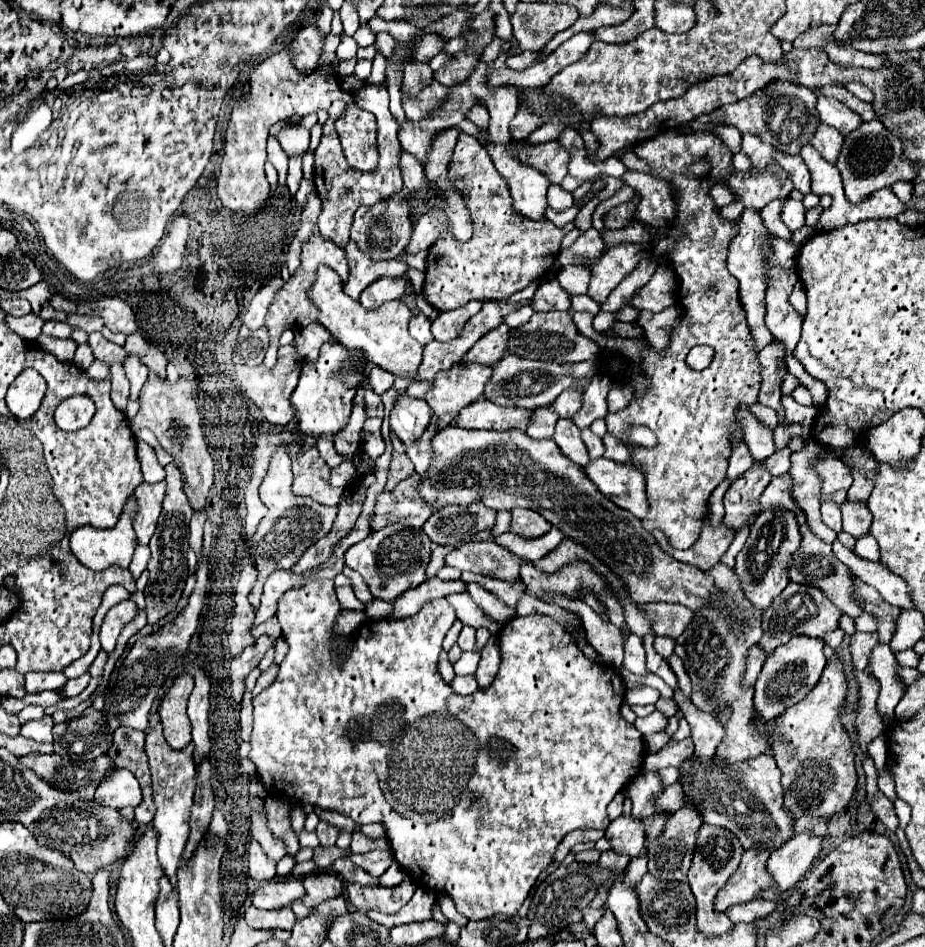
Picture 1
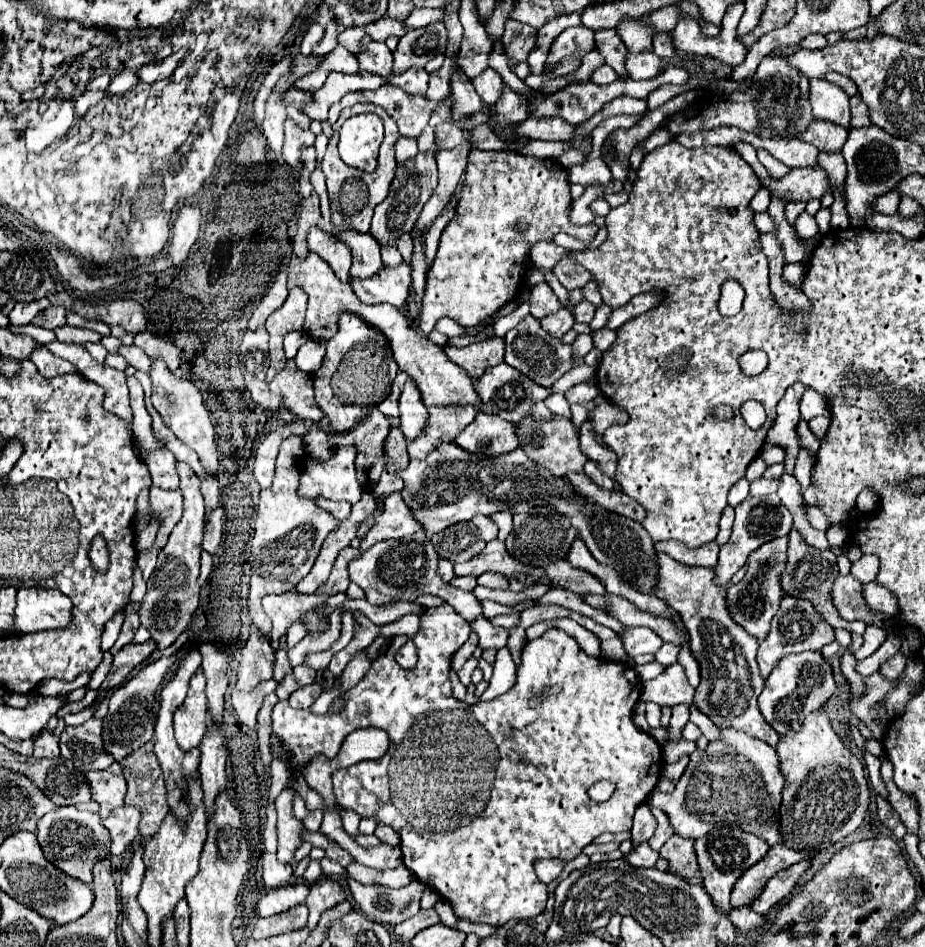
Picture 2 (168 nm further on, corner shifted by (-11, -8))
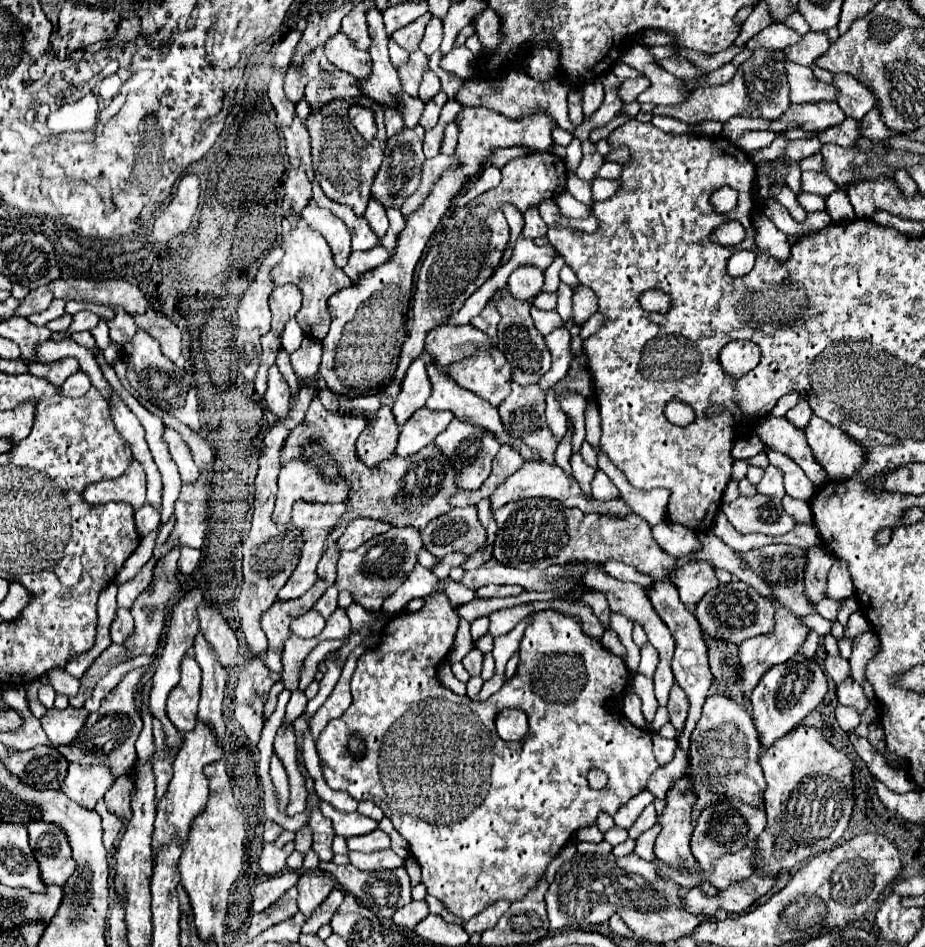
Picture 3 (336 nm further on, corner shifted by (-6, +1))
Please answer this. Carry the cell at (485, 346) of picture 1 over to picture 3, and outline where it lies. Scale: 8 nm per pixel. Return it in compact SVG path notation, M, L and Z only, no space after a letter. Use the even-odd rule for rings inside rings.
M437 326L427 334L425 350L437 360L441 368L449 368L449 364L457 364L469 358L473 352L481 348L491 348L493 340L477 330L475 326Z

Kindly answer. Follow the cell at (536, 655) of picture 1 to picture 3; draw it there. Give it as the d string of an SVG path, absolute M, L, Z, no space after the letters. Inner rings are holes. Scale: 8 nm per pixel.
M443 592L429 594L425 598L423 610L419 610L415 614L405 612L405 614L393 616L381 630L379 646L373 648L373 650L367 650L357 660L357 668L355 668L353 678L351 678L353 702L351 702L351 706L347 708L347 712L343 716L339 716L335 720L329 720L329 724L325 726L325 730L321 732L321 736L317 740L317 752L319 752L319 758L321 758L321 768L323 768L325 782L333 790L349 792L359 802L361 800L375 802L385 812L385 816L395 824L395 830L409 842L409 850L421 866L421 882L427 886L427 892L431 896L439 898L451 914L455 914L457 918L469 920L471 916L483 912L487 906L495 904L497 900L509 900L509 902L523 900L523 896L527 896L527 892L531 892L539 884L539 880L543 878L549 862L563 850L565 844L569 844L573 840L577 830L593 826L601 812L613 816L631 796L639 794L647 786L649 776L655 772L655 768L659 768L659 764L657 764L657 760L651 752L651 734L649 734L649 730L641 730L641 728L633 726L621 714L621 710L611 708L611 704L609 704L609 702L617 702L619 696L623 694L623 690L629 686L631 672L627 670L625 662L619 656L605 650L603 644L597 638L587 636L581 630L581 624L575 618L561 616L559 612L553 612L553 610L537 612L535 618L533 618L533 624L527 628L521 640L519 647L519 664L521 665L515 672L515 676L509 678L499 692L495 692L493 696L489 696L483 702L473 702L469 696L453 694L437 678L437 668L443 662L443 658L449 654L449 650L453 646L453 640L455 640L455 634L457 634L457 628L459 628L459 616L457 616L455 608L451 606L447 594L443 594ZM505 708L525 710L527 718L529 718L529 732L525 734L525 738L521 742L505 742L497 736L495 716ZM351 736L361 736L363 738L365 756L355 756L355 754L349 752L349 738ZM591 768L601 768L609 776L609 782L603 790L591 790L589 788L587 772Z

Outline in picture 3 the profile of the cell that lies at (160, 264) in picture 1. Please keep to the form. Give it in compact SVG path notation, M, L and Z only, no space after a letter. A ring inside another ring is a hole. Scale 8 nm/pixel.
M195 174L183 176L175 198L155 220L155 228L153 228L155 240L169 242L177 234L185 232L197 210L197 200L199 200L199 178Z

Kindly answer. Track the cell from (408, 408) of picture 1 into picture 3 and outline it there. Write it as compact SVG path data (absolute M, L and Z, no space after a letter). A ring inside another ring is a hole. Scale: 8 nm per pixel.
M417 358L409 366L409 372L405 374L405 380L401 382L401 390L395 396L393 404L393 416L397 424L405 424L405 420L421 406L425 406L427 398L431 396L431 382L425 372L425 360Z

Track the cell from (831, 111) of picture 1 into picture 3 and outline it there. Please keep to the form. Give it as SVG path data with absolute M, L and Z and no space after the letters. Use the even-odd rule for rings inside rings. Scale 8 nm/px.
M787 64L787 76L791 86L791 104L837 102L837 88L817 80L809 66Z

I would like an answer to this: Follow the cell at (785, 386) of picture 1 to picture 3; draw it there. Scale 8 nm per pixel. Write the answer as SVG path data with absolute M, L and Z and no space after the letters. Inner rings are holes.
M801 398L799 402L797 402L797 406L795 408L791 408L787 414L785 414L797 428L805 428L807 426L807 422L811 420L811 416L813 416L813 410L809 410L809 404L805 404L805 398Z

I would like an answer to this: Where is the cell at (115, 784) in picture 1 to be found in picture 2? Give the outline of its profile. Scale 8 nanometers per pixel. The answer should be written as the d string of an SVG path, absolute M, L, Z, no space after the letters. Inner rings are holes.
M112 763L104 771L88 771L86 783L90 785L92 799L100 805L98 815L102 819L106 819L114 807L124 805L126 781L124 781L124 775L122 775L122 769L118 767L118 763Z

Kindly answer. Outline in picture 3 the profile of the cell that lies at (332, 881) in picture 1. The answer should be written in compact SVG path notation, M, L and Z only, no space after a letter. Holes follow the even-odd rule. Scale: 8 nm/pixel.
M305 874L297 882L299 890L299 910L309 918L313 910L329 896L329 892L335 888L335 882L329 874Z

